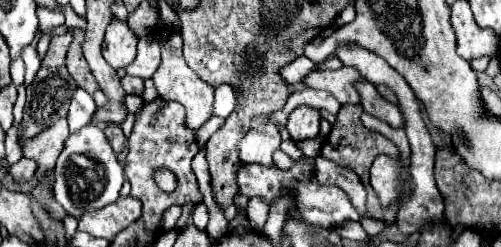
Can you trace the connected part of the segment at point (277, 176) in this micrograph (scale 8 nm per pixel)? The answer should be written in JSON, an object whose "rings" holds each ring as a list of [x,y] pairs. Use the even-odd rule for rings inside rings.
{"rings":[[[304,157],[294,161],[294,167],[282,171],[278,167],[264,167],[260,163],[242,163],[236,175],[238,195],[258,197],[266,205],[272,205],[282,195],[290,195],[294,199],[294,207],[286,213],[286,219],[296,219],[306,225],[314,225],[320,229],[334,229],[344,221],[360,221],[360,213],[350,203],[348,195],[336,185],[322,185],[316,179],[314,163],[306,163]]]}

